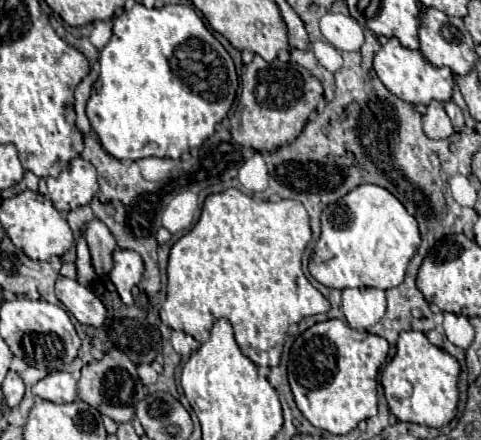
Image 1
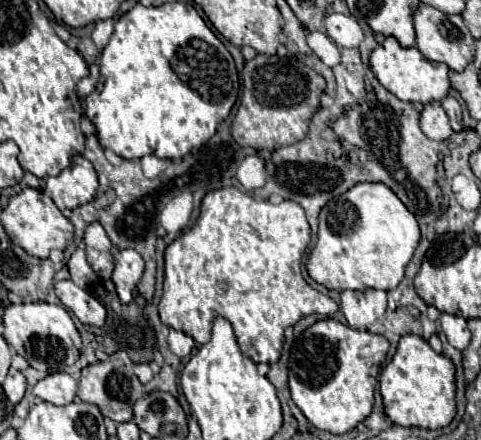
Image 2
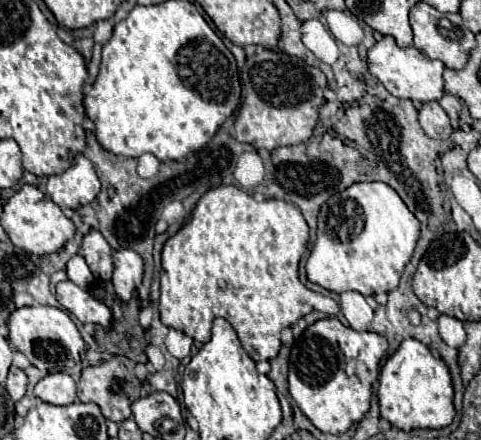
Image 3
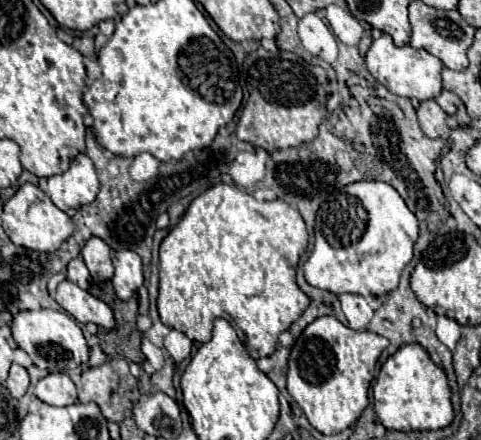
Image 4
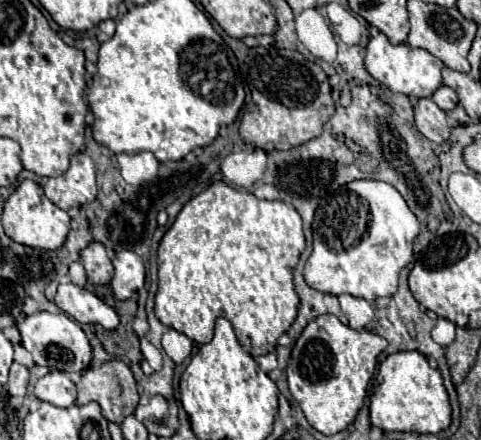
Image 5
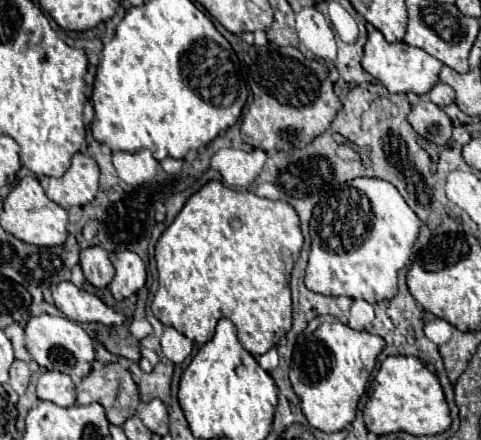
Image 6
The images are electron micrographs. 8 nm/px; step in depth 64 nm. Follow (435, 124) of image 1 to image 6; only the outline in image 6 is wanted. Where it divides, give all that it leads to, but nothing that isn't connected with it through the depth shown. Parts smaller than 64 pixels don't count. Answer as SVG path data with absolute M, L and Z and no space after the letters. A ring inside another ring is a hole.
M420 100L408 114L412 128L428 142L446 144L452 136L452 120L430 100Z

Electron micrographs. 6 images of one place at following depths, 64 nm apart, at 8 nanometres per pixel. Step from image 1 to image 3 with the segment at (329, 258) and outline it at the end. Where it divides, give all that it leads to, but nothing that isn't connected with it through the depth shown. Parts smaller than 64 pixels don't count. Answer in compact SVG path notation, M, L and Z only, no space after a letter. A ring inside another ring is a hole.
M360 182L352 184L344 192L330 196L318 216L318 238L306 262L308 280L330 290L330 292L346 292L356 290L364 296L390 292L398 286L404 266L410 262L414 246L420 236L420 222L406 208L394 188L384 182Z

